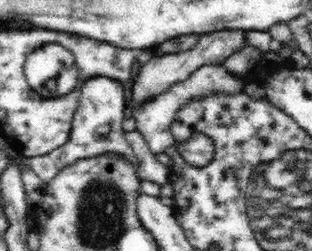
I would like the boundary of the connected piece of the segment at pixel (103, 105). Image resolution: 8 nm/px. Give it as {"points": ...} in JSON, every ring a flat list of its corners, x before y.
{"points":[[94,77,85,81,81,89,81,94,82,97,74,113,74,119,72,119,70,137,68,137,66,143,62,147,46,153,46,155,18,158,18,167,20,169,26,169,25,167,28,166,47,185,65,170,65,167,82,159,94,158,96,155,106,153,106,151,123,153,138,171,138,160,136,160,134,152,132,152,125,139,126,132,122,129,125,112,128,111,122,82,110,79,109,77]]}

